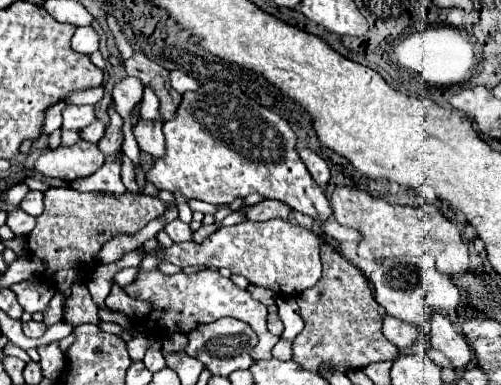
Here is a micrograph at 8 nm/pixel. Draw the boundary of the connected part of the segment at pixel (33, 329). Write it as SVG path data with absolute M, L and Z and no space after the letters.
M29 320L29 322L23 324L23 334L25 334L27 338L39 338L39 336L43 336L45 330L47 330L47 326L45 326L43 322Z

